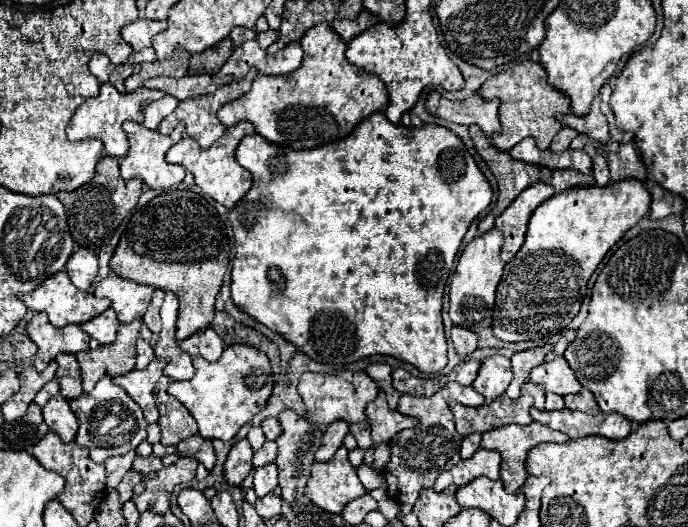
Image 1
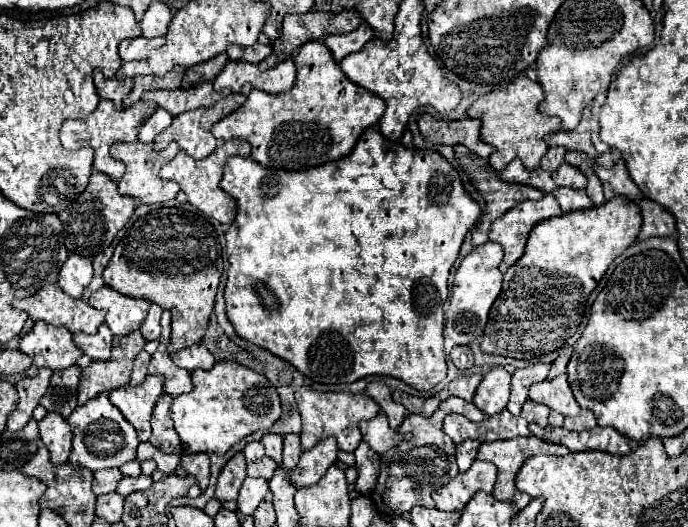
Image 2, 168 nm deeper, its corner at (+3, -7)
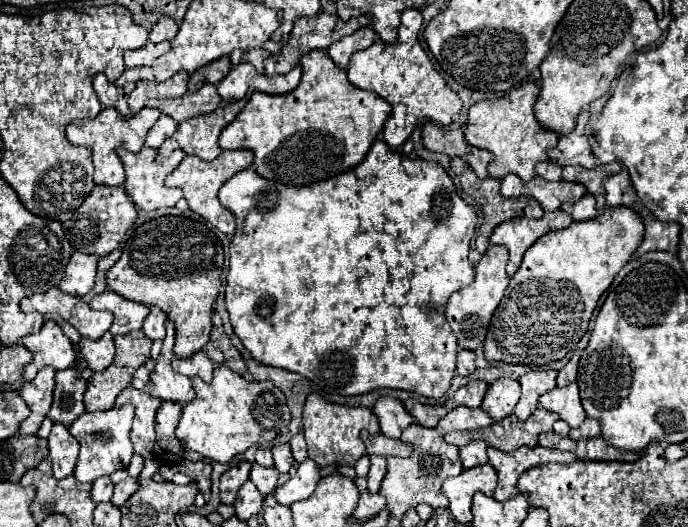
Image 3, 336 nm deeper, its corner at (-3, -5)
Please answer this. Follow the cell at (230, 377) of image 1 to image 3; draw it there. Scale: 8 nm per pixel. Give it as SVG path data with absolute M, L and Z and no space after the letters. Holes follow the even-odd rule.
M222 364L214 370L214 380L210 384L204 384L200 378L192 378L192 384L196 398L182 408L176 436L184 448L196 450L208 460L230 462L252 444L274 440L290 424L290 410L284 394L270 380L250 382Z

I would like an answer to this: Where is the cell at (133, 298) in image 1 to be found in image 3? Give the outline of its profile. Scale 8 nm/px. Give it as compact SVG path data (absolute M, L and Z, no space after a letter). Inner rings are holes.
M112 290L102 292L100 296L94 296L90 306L94 310L110 310L114 314L114 322L110 326L110 332L116 334L128 334L142 328L144 318L148 316L150 308L140 302L132 302Z

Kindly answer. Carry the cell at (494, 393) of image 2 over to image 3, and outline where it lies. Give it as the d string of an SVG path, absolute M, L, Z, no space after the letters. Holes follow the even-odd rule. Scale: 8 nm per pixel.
M498 378L486 390L482 400L482 410L492 416L494 422L500 422L508 414L512 414L516 402L520 398L520 384L514 378Z

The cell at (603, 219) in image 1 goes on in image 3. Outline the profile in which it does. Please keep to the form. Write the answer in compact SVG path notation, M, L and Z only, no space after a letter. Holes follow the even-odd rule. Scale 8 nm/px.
M624 206L608 208L604 214L592 220L572 222L568 228L564 228L564 232L548 232L544 240L538 240L532 248L528 248L528 252L524 254L524 264L520 264L516 274L510 278L506 296L490 320L490 328L484 340L484 356L488 360L528 366L546 366L554 360L564 358L570 350L576 348L578 340L588 330L588 322L600 296L612 284L620 268L634 256L636 248L642 242L642 236L642 218L632 212L632 208Z

